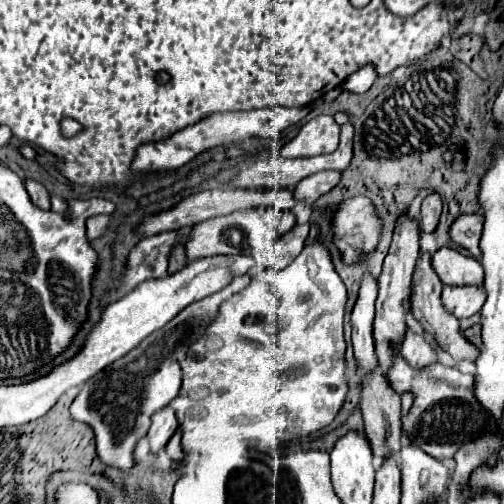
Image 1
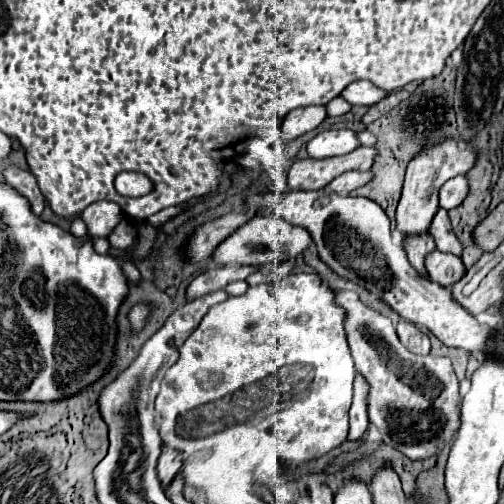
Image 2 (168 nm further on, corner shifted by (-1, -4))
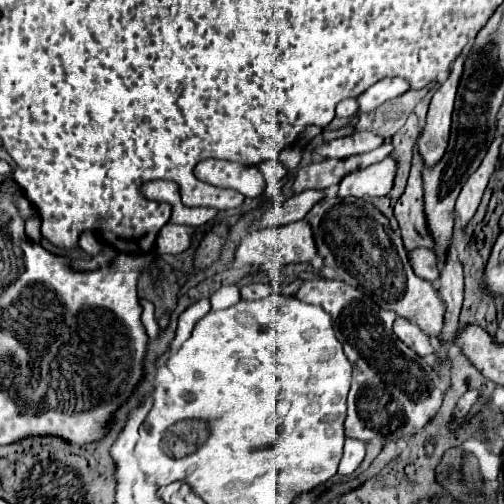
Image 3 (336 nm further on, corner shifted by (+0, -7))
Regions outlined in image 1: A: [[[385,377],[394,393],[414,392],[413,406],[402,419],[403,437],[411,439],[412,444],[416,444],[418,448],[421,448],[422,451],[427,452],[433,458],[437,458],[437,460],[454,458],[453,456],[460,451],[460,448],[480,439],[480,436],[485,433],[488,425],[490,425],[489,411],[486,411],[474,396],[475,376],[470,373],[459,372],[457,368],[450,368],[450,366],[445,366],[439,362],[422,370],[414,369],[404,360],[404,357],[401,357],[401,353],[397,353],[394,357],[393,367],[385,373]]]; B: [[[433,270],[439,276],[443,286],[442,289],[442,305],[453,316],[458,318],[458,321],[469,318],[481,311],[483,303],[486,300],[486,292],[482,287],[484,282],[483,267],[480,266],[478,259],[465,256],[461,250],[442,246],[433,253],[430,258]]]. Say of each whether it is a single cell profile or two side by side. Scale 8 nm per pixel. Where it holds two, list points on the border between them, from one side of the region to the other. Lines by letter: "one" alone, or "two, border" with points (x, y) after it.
A: one
B: two, border (444, 285), (457, 284), (481, 287)

